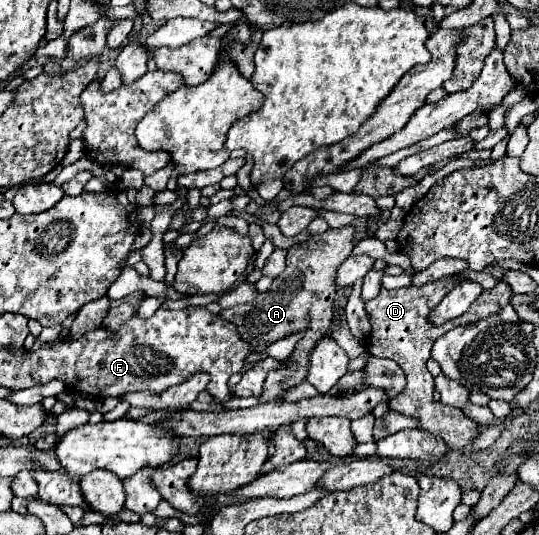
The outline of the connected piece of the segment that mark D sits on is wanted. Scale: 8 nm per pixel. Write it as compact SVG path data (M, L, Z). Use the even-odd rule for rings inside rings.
M447 276L435 282L429 282L421 288L417 286L409 286L409 288L397 288L397 290L385 290L381 288L381 292L365 302L365 312L367 318L371 320L371 334L365 340L367 352L379 358L389 358L393 362L397 362L401 366L401 370L407 376L407 386L401 394L397 394L395 398L389 400L389 408L397 410L401 414L413 414L417 416L421 422L421 430L427 430L431 434L437 434L439 438L445 440L445 444L449 448L463 448L467 444L471 444L475 440L475 436L479 434L479 426L469 420L459 408L453 406L445 406L433 400L433 392L435 392L435 382L433 376L429 374L425 362L431 358L431 348L435 344L435 340L439 336L443 336L445 332L449 332L451 328L459 326L459 324L473 324L479 322L481 318L497 312L501 306L507 306L511 300L511 290L509 286L505 286L503 282L497 284L495 290L485 290L471 306L465 314L461 314L459 318L453 318L449 322L445 322L443 326L431 326L427 322L427 312L433 310L433 306L437 306L437 302L455 286L455 282L459 282L463 278L457 276Z

